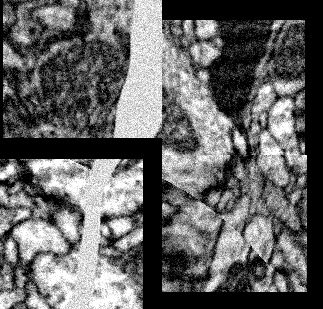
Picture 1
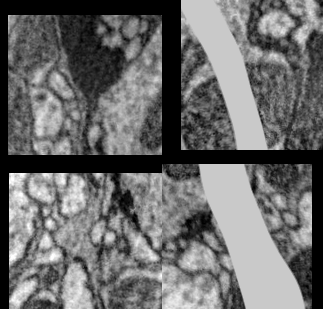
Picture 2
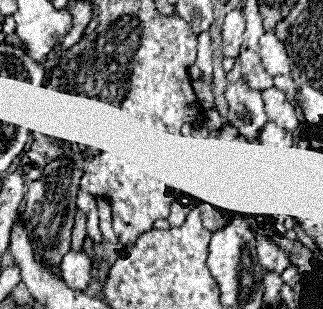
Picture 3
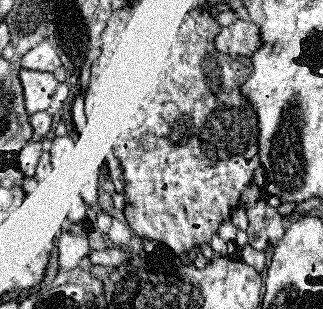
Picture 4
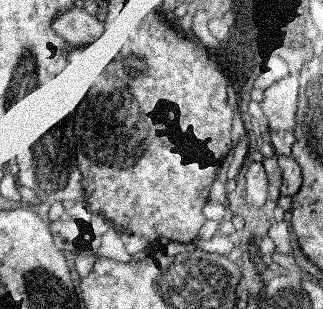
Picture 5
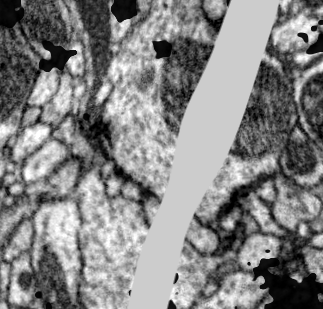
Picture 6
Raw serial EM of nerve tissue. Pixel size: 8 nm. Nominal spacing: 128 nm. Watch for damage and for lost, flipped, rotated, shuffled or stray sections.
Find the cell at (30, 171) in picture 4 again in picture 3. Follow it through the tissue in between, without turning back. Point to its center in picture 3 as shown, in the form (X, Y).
(277, 109)

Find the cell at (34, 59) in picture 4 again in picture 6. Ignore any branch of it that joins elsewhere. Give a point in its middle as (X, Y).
(75, 61)

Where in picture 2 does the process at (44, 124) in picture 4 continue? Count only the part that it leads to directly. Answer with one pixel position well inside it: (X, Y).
(42, 147)

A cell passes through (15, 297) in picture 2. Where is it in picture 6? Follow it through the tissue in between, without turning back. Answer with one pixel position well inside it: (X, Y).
(22, 237)

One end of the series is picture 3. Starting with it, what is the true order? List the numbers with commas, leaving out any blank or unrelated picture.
3, 6, 1, 2, 5, 4

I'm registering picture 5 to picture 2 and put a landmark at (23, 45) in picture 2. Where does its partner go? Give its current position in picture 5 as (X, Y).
(298, 31)

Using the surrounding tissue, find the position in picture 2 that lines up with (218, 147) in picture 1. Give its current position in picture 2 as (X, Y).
(125, 131)

